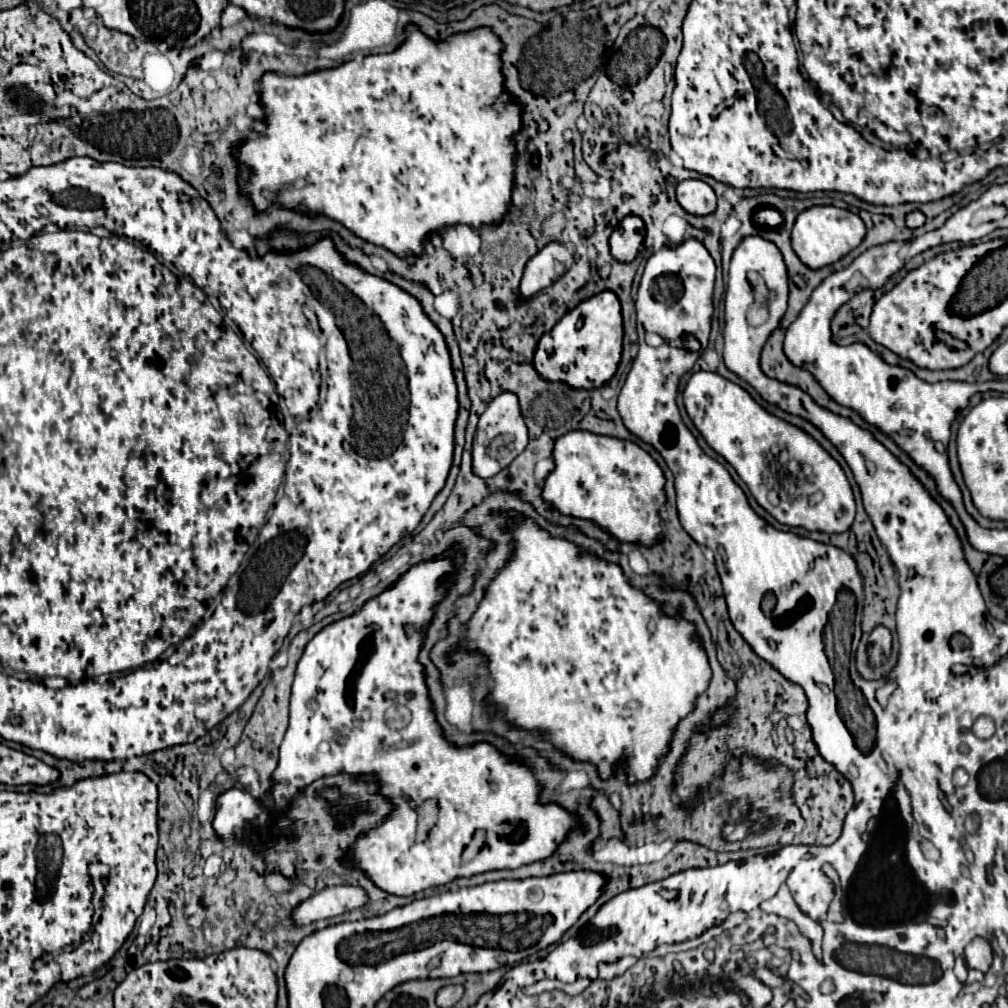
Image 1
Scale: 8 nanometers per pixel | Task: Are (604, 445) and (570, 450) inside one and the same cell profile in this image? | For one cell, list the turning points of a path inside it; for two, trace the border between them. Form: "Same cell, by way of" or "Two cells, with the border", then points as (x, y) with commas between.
Same cell, by way of (587, 445)

